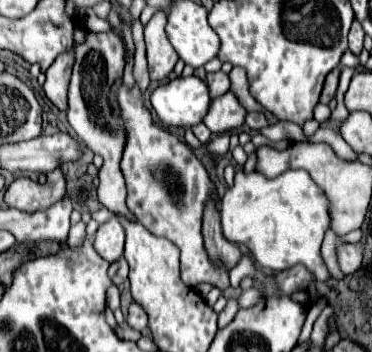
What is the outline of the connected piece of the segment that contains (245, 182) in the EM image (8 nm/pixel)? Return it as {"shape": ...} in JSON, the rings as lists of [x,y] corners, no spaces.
{"shape":[[[240,169],[236,171],[234,185],[220,201],[222,233],[232,243],[248,245],[262,269],[280,273],[294,265],[304,265],[316,281],[328,281],[330,273],[320,253],[324,233],[330,229],[328,209],[330,201],[326,201],[326,193],[302,169],[290,169],[276,179],[268,179],[260,171],[246,173]]]}

